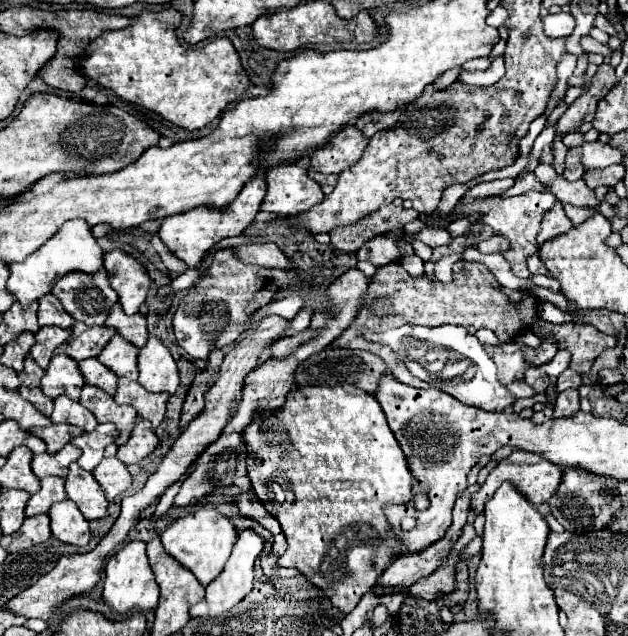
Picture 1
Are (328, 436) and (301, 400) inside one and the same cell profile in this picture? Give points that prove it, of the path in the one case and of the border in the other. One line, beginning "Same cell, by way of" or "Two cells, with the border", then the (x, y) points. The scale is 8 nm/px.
Same cell, by way of (313, 415)

